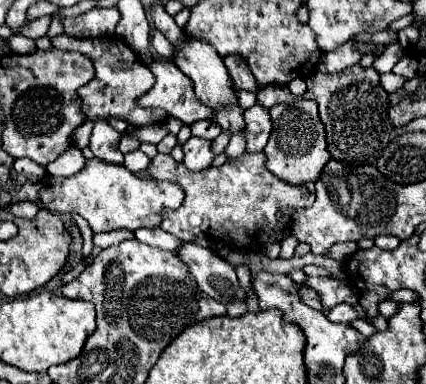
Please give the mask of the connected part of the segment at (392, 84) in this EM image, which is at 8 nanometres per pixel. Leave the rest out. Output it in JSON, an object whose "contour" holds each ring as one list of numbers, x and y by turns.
{"contour":[[384,73,384,75,380,75,380,79,382,79,380,85,382,85,384,91,390,93,390,95,392,95,394,91,398,91,398,89,404,85,404,81,406,81,404,77,398,77,398,75,394,75,394,73]]}

